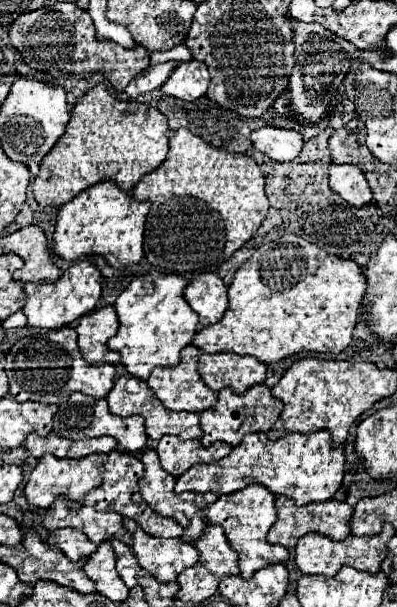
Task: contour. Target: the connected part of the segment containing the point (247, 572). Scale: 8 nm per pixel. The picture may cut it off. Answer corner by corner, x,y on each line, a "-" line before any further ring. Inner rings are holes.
251,484
241,492
219,496
219,500
215,504
211,504
203,510
203,516
211,524
223,526
229,544
239,554
239,568
241,568
243,578
251,578
263,566
285,564
289,560
287,548
267,542
269,526
273,526
275,518
277,518
277,512
273,508
273,500
275,500
275,494
271,494
267,488
263,488
259,484

